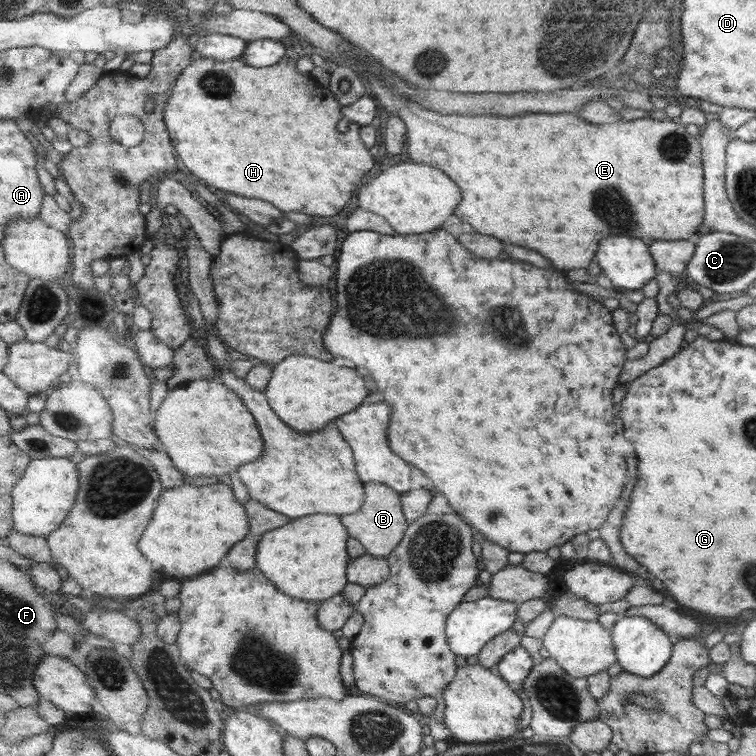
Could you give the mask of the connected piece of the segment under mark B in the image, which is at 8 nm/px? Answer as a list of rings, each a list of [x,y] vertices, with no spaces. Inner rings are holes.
[[[365,483],[365,503],[357,514],[343,516],[345,526],[351,538],[364,544],[366,552],[373,556],[388,558],[404,539],[409,522],[402,505],[402,494],[390,488],[388,484]]]

